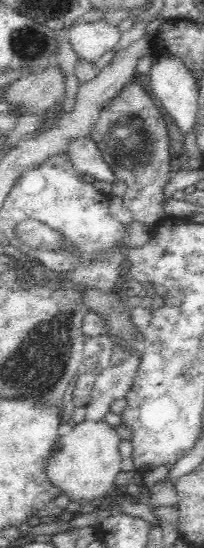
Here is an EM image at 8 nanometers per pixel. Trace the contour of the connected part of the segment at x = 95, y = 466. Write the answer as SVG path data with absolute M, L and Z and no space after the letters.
M84 419L80 424L64 429L55 442L48 455L47 475L69 500L87 503L106 496L114 486L123 456L119 447L122 441L112 427L108 422Z

